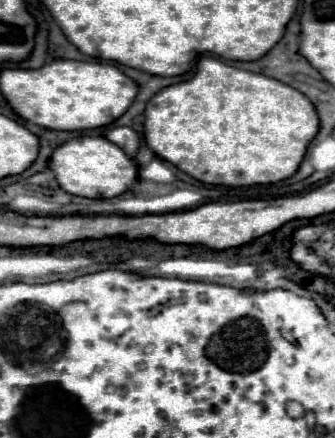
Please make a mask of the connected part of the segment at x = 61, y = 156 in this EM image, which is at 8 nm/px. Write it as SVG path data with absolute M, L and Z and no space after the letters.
M80 136L58 146L50 156L50 170L60 188L84 198L114 198L126 192L138 178L138 168L130 156L102 136Z

